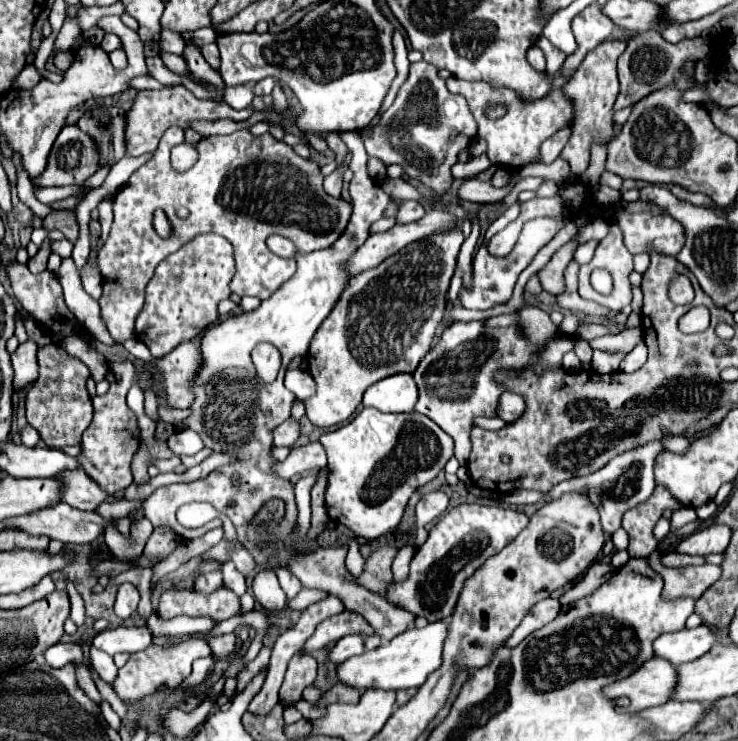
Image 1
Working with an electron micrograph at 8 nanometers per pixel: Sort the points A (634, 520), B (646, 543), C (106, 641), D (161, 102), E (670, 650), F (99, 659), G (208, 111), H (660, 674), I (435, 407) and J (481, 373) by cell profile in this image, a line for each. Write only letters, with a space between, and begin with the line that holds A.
A B
C
D G
E
F
H
I J

